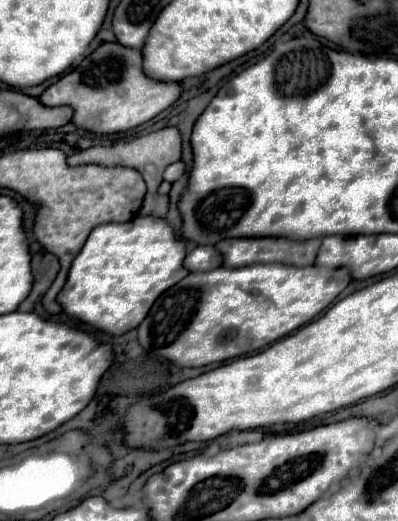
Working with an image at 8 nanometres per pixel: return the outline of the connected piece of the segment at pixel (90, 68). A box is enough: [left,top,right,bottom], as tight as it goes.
[38,43,182,135]

